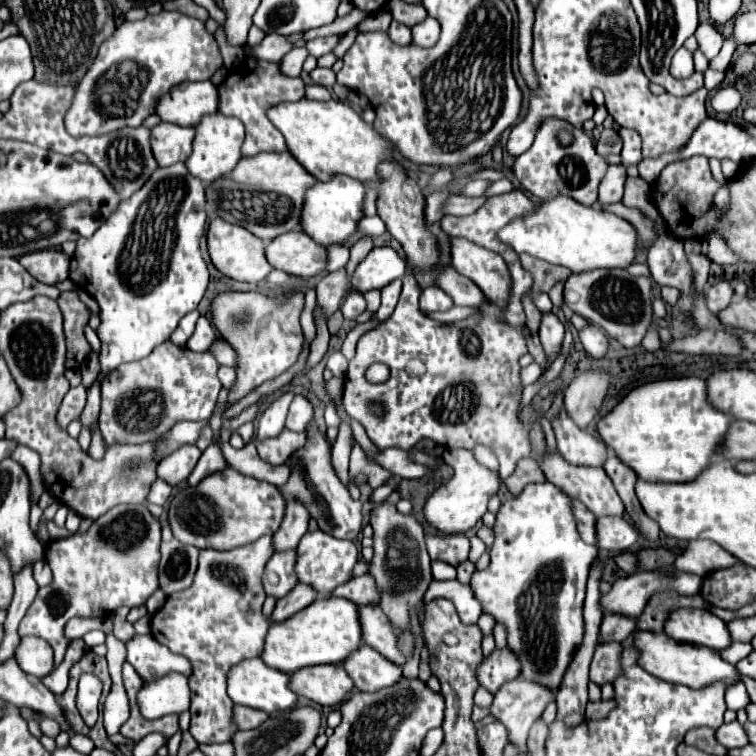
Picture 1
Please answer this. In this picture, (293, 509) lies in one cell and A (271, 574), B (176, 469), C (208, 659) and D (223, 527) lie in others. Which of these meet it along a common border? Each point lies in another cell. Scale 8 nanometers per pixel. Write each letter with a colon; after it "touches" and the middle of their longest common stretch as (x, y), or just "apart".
A: touches (286, 549)
B: apart
C: touches (273, 543)
D: touches (282, 516)

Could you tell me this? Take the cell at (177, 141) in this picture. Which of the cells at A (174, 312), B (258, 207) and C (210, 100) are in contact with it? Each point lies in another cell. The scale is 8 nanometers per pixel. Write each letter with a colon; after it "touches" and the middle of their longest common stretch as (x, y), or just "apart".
A: touches (172, 164)
B: apart
C: touches (177, 124)

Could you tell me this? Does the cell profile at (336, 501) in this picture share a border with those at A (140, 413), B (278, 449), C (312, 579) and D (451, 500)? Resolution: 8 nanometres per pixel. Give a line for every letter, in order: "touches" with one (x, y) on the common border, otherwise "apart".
A: apart
B: touches (298, 449)
C: touches (334, 536)
D: apart

